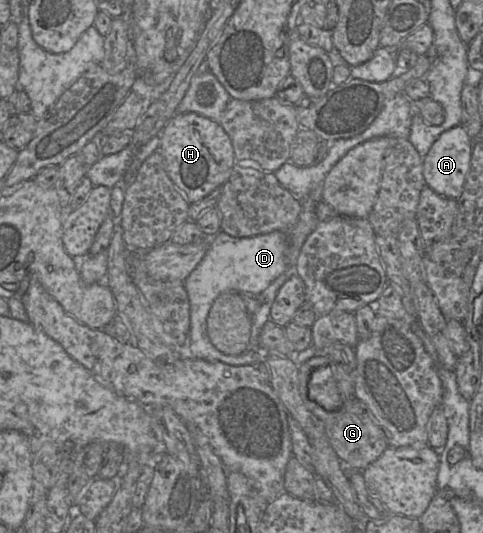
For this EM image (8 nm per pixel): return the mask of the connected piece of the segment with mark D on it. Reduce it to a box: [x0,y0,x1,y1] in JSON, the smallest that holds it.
[184,184,322,365]

